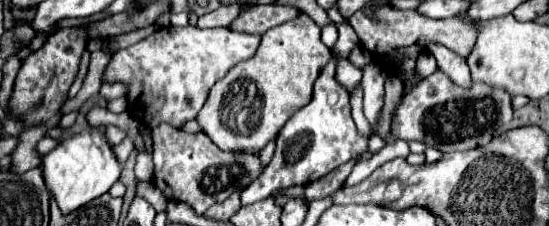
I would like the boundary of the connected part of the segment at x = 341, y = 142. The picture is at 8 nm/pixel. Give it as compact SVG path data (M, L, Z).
M349 21L339 23L337 31L339 31L339 39L333 45L333 59L325 65L325 69L321 71L319 79L315 81L311 103L305 105L303 109L299 109L285 123L285 127L279 131L279 135L275 139L277 149L275 149L273 159L263 169L259 179L255 179L255 183L251 183L241 193L241 203L243 205L267 199L279 189L287 189L287 187L293 187L293 185L307 185L309 181L321 179L327 173L331 173L333 169L337 169L339 165L343 165L343 163L367 153L369 139L363 137L357 131L357 127L353 123L353 117L351 117L349 93L335 79L337 59L347 59L349 53L353 51L353 47L359 45L359 39L357 39L353 27L349 25Z

